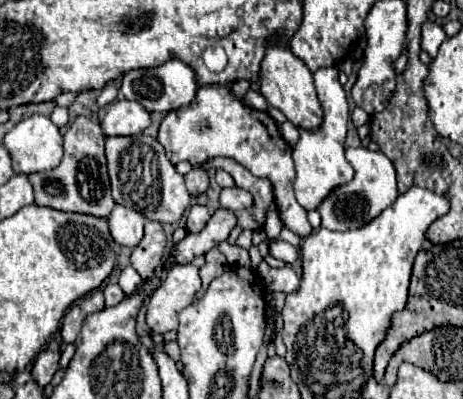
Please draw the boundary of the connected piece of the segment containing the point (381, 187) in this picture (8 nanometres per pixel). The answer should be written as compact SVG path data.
M347 148L345 156L355 170L353 180L345 186L337 186L337 190L331 190L331 194L317 208L317 212L321 214L321 226L337 232L355 230L369 224L373 218L381 214L381 210L389 208L399 196L395 168L383 152L371 152L367 148Z

